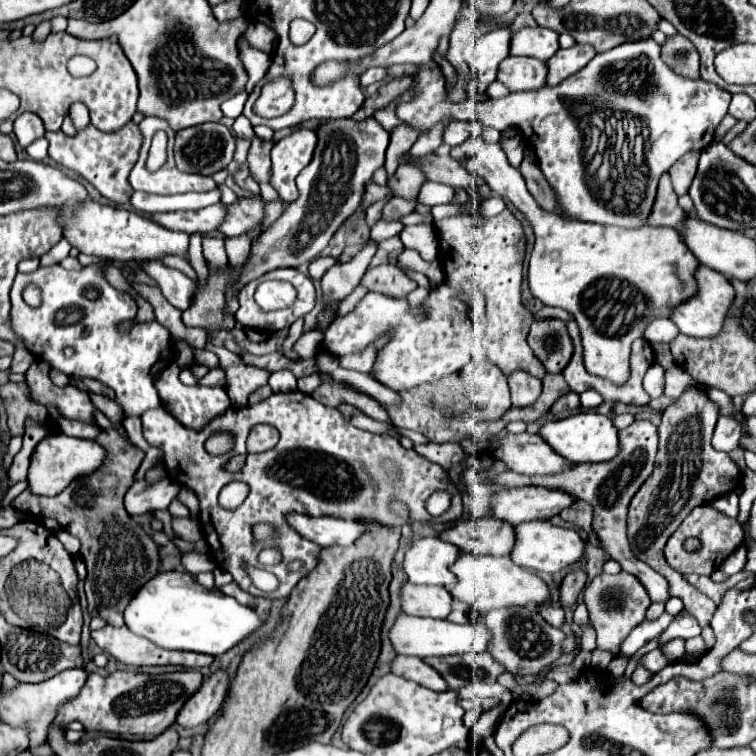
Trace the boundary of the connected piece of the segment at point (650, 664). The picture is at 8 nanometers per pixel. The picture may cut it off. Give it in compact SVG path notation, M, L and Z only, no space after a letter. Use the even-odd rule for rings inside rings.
M652 650L646 656L640 658L640 664L644 664L646 668L654 668L654 670L662 670L664 666L668 666L666 656L660 650Z

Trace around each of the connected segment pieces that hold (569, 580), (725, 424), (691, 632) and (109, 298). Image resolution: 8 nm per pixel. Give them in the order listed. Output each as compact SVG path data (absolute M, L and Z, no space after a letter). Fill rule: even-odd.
M572 570L564 576L562 580L562 590L560 590L560 604L562 606L570 606L576 602L578 594L582 592L582 588L586 586L588 574L584 570Z
M720 416L720 418L718 418L718 424L716 424L716 428L714 428L712 446L714 446L716 450L730 452L730 448L738 448L740 436L742 436L740 424L738 424L732 416Z
M682 610L668 626L668 640L670 638L692 638L692 636L700 636L700 626L690 612Z
M92 264L82 270L64 270L62 266L50 266L50 268L38 268L32 274L18 274L10 292L12 308L10 308L10 326L12 332L26 344L26 348L38 356L40 360L48 362L52 368L66 372L68 376L88 376L94 380L100 380L108 384L116 392L116 404L120 404L124 418L128 416L142 416L146 410L160 406L160 396L154 388L156 376L174 360L174 350L170 344L170 332L158 324L158 322L146 322L138 324L134 322L128 332L120 330L122 322L132 322L136 316L136 300L128 292L118 292L112 288L100 266ZM28 284L36 284L40 288L40 306L32 308L24 302L22 290ZM72 346L74 354L70 358L64 356L64 348Z

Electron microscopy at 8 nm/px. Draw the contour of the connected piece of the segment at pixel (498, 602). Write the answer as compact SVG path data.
M462 552L456 562L452 562L452 572L456 576L456 584L448 590L452 598L466 602L476 612L488 612L502 606L532 606L548 600L548 586L542 578L516 566L508 556L478 556L470 552Z

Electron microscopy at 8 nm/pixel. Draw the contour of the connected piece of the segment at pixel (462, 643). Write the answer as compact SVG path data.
M400 614L390 628L390 642L396 654L404 656L450 656L450 654L466 654L466 652L488 652L490 636L484 624L454 624L448 620L432 620L432 618L416 618L408 614Z

